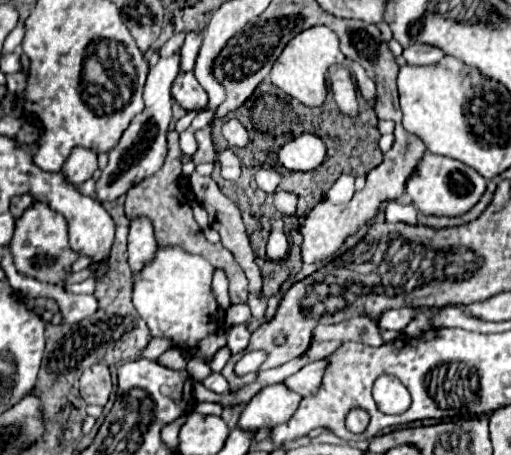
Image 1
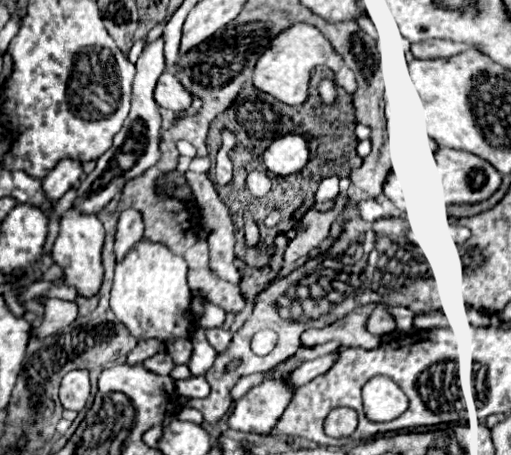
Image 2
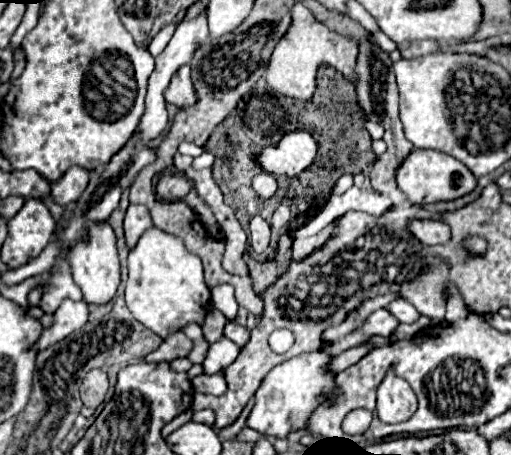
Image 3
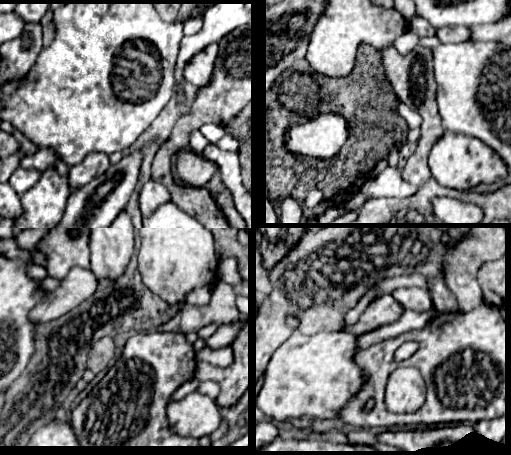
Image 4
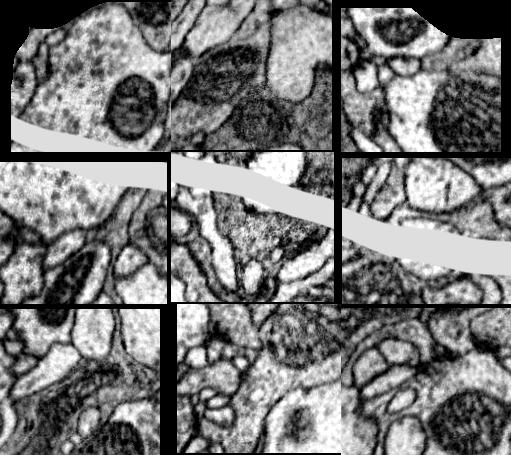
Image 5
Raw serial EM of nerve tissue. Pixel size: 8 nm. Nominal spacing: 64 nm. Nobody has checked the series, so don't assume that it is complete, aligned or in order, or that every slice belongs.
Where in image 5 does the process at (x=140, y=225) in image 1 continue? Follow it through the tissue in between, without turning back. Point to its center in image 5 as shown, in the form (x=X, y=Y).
(x=131, y=258)

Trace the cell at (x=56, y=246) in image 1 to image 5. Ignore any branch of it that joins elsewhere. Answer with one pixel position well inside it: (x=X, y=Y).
(x=24, y=275)

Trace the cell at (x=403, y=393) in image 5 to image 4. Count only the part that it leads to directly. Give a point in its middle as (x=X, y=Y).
(x=406, y=350)

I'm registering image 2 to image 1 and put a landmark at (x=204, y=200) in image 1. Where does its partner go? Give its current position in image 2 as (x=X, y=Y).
(x=200, y=201)

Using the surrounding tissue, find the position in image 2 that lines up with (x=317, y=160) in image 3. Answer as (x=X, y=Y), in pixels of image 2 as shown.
(x=304, y=162)

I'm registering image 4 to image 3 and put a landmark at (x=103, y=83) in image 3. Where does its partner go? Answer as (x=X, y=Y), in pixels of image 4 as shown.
(x=131, y=62)

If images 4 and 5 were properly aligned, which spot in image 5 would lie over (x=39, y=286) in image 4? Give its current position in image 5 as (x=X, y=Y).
(x=23, y=358)

